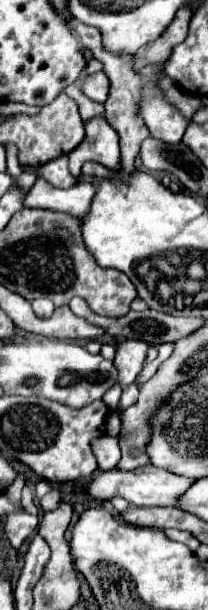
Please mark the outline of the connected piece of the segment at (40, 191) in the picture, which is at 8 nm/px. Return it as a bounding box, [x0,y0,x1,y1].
[22,179,94,217]

